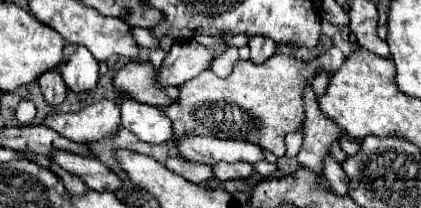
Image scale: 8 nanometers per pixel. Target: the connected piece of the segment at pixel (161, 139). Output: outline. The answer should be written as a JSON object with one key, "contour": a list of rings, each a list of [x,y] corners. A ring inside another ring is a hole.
{"contour":[[[119,99],[117,107],[121,111],[121,125],[135,133],[141,141],[165,143],[173,137],[171,121],[167,121],[159,107],[151,107],[133,99]]]}

